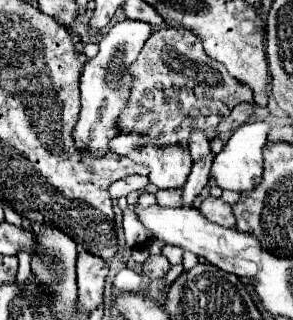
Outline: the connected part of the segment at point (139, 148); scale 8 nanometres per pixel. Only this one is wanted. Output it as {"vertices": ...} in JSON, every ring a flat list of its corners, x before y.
{"vertices":[[140,133,118,135,110,141,114,153,130,157,134,163,144,163,150,167,150,183,158,189,176,189,182,187,188,179,192,157,188,149,180,149,180,145,152,145,148,137,140,137]]}

